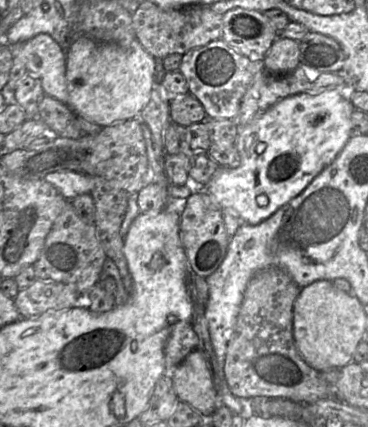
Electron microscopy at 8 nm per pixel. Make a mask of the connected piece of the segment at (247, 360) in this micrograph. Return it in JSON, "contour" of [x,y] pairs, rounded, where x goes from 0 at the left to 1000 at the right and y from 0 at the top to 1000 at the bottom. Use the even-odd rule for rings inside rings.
{"contour":[[[755,625],[717,630],[677,658],[609,852],[611,888],[633,925],[772,932],[807,944],[913,932],[910,902],[878,890],[870,869],[834,852],[804,813],[796,719],[815,681],[791,646]]]}

